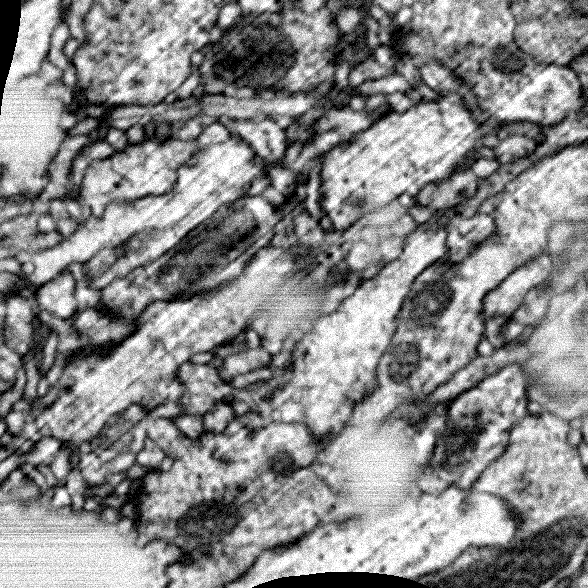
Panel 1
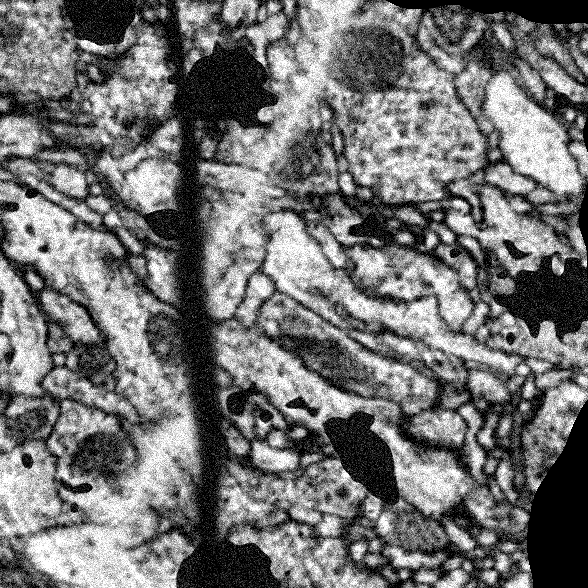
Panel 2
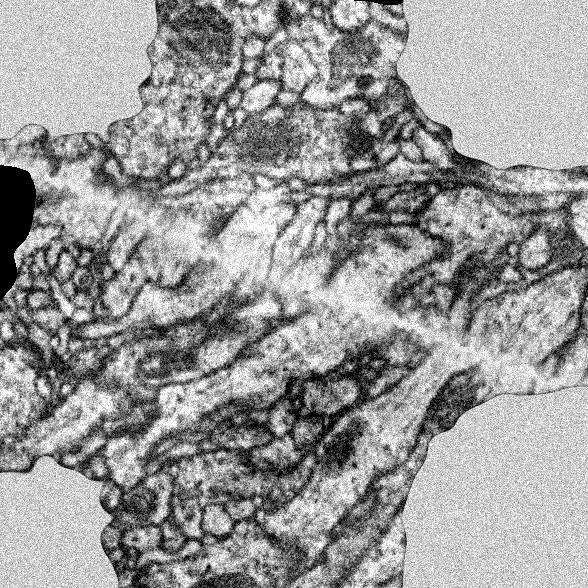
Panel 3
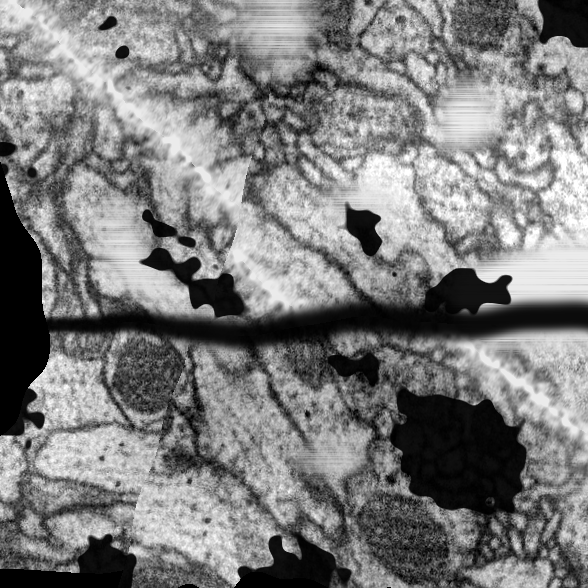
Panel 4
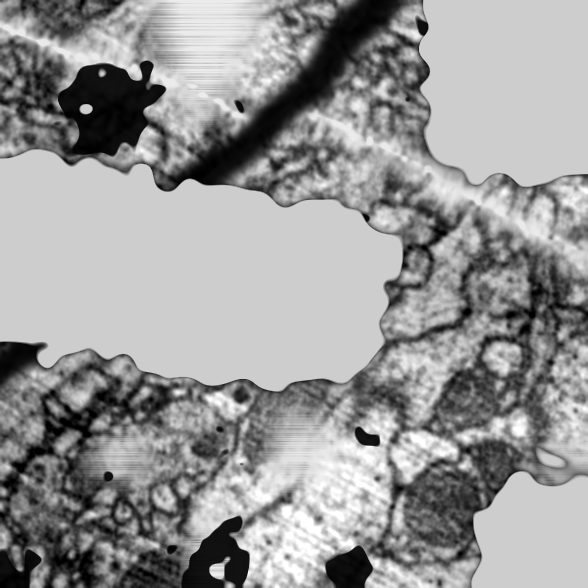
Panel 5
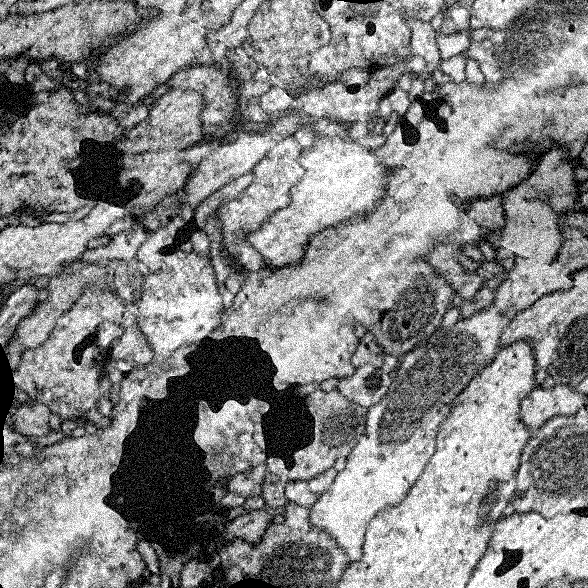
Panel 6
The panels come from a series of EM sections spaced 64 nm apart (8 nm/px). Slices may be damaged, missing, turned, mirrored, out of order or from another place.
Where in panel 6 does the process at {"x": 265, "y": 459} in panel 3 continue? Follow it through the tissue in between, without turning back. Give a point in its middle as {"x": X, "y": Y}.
{"x": 364, "y": 389}

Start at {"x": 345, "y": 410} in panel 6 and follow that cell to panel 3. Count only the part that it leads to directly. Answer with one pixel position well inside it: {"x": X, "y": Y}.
{"x": 217, "y": 478}

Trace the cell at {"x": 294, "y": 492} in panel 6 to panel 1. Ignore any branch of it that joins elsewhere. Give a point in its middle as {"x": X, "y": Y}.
{"x": 191, "y": 425}

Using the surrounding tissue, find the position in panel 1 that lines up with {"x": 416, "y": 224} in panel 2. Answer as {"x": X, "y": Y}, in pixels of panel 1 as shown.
{"x": 125, "y": 126}

